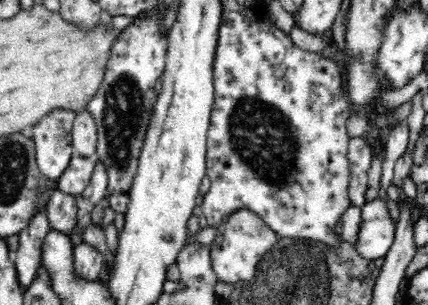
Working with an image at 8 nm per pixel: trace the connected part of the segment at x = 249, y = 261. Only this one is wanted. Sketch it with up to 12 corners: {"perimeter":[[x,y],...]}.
{"perimeter":[[236,210],[209,247],[217,282],[253,279],[279,238]]}

